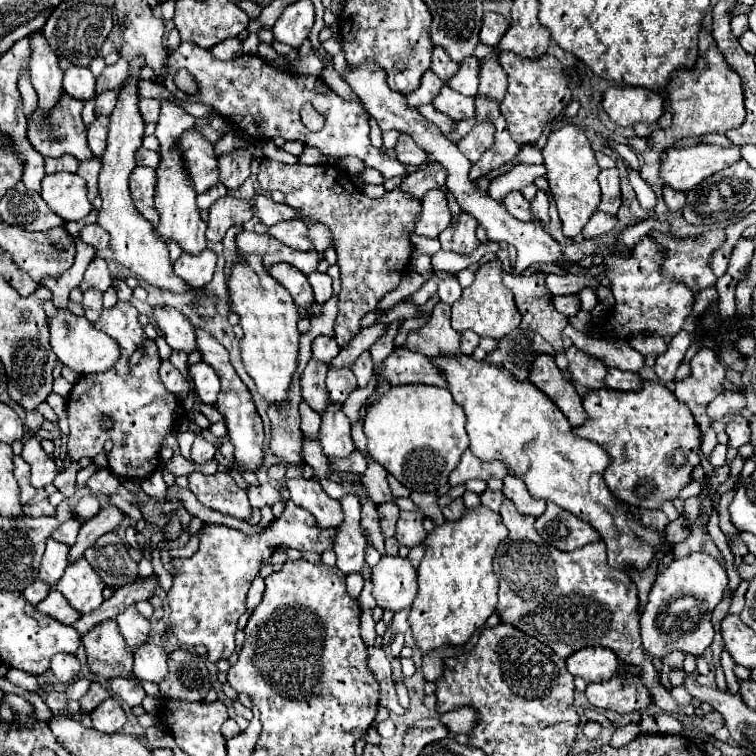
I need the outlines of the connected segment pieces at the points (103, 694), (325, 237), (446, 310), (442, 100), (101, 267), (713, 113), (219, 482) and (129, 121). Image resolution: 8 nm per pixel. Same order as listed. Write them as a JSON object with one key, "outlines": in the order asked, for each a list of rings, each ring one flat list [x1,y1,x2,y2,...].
{"outlines":[[[92,683,90,689,88,689,88,693,80,699,82,711,92,711,96,705,100,705,100,703,102,703,104,699,108,699,108,697,112,697,108,689,104,689,100,683]],[[306,223,310,229,310,241,314,243,314,247,318,251,324,251,326,247,332,245,332,235,330,231,326,231,322,225,314,225,314,223]],[[436,303,430,315,430,321,418,331,410,333,406,339,406,347,410,351,430,351,424,353,428,357,434,355,456,355,460,347,460,333,450,327,450,305]],[[444,85,442,91,438,93,438,97,434,99,432,103,438,111,450,115,452,119,456,121,462,121,462,119,470,119,474,117,474,97,466,97,458,91,454,91,452,87]],[[94,257,84,273,84,279,80,283,80,291,86,291,86,289,106,291,110,285,112,285,112,277,110,277,108,263,102,257]],[[704,29,700,31,700,57,696,65,690,71,678,71,678,75,674,75,674,79,668,83,668,99,674,115,672,127,670,131,658,129,648,137,648,145,654,151,666,151,674,147,676,141,688,137,700,137,708,133,724,135,730,129,738,129,746,119,742,83,722,59,712,35,708,35]],[[194,471,188,475,188,481,190,481,188,489,196,495,196,499,204,507,232,515,236,519,250,517,252,507,248,503,246,491,240,489,228,473,204,475,200,471]],[[128,83,120,91,118,105,114,107,110,115,110,131,108,131,108,145,102,155,102,171,100,171,100,197,102,197,102,207,98,215,98,225,104,227,110,233,110,247,114,251,114,259,134,271,140,279,144,279,148,285,154,285,162,291,172,291,172,293,186,293,190,291,190,285,182,281,178,275,172,271,172,261,168,255,168,245,158,237,154,231,154,225,136,211,134,201,128,191,128,177,132,169,136,167,134,153,142,145,140,139,144,135,144,123,142,117,138,115,138,95,136,95,136,85]]]}

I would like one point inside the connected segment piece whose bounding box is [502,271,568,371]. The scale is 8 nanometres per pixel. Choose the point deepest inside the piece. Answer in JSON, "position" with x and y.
{"position":[533,301]}

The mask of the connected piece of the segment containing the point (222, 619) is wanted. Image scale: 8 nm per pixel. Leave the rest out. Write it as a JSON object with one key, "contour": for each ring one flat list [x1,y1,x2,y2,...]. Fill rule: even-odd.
{"contour":[[286,501,280,519,274,519,264,531,246,535,238,529,222,525,202,525,200,549,190,559,174,559,176,575,174,585,168,591,170,605,170,629,180,645,194,647,204,645,208,649,208,661,228,659,234,653,236,621,246,611,246,593,252,579,258,575,260,561,270,557,278,545,294,547,298,551,324,553,332,549,334,529,320,529,314,517],[324,535,324,537,322,537]]}

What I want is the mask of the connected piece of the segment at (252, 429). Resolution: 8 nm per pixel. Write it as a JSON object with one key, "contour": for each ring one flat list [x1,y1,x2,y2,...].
{"contour":[[196,327,196,345,198,345,198,351,202,353,202,361,206,361,208,365,212,365,220,377,220,383,222,383,222,391,218,393,218,411,224,415,226,419,226,427,228,427,228,437,234,445,234,457,236,457,236,463,242,465,244,469,248,471,256,471,258,465,262,463,262,443,264,443,264,429,262,429,262,419,260,415,256,413,256,407,254,407,254,401,252,401,252,395,248,391,248,387,242,383,242,379,236,375,232,363,230,363,230,355,228,351,210,335,206,333,204,329]]}

